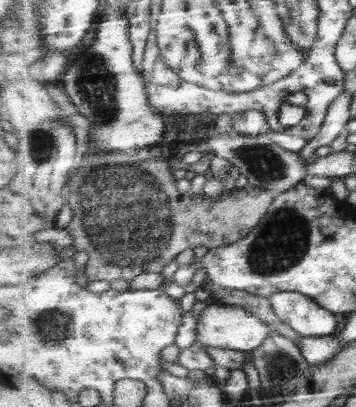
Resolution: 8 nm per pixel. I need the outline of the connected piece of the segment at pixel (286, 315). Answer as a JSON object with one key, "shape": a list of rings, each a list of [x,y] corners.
{"shape":[[[285,291],[270,298],[279,318],[303,336],[335,335],[339,328],[337,313],[324,307],[311,295],[299,291]]]}

